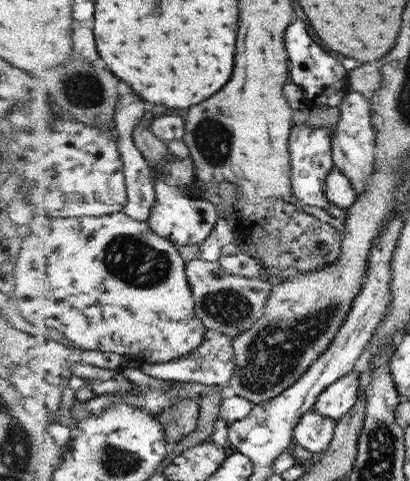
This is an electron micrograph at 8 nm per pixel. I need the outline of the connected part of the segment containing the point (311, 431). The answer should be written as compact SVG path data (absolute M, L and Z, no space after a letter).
M310 408L302 414L302 418L295 426L293 442L316 456L320 456L331 444L336 422L336 419L324 417Z

